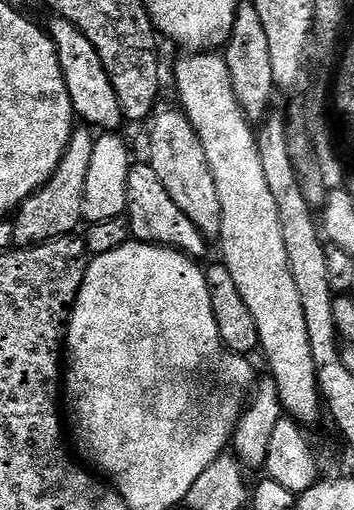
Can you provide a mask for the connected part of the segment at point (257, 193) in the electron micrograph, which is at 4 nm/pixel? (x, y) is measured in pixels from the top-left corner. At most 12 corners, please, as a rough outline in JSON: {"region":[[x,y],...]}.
{"region":[[224,55],[177,64],[215,174],[220,259],[281,407],[323,412],[303,302],[254,125]]}

